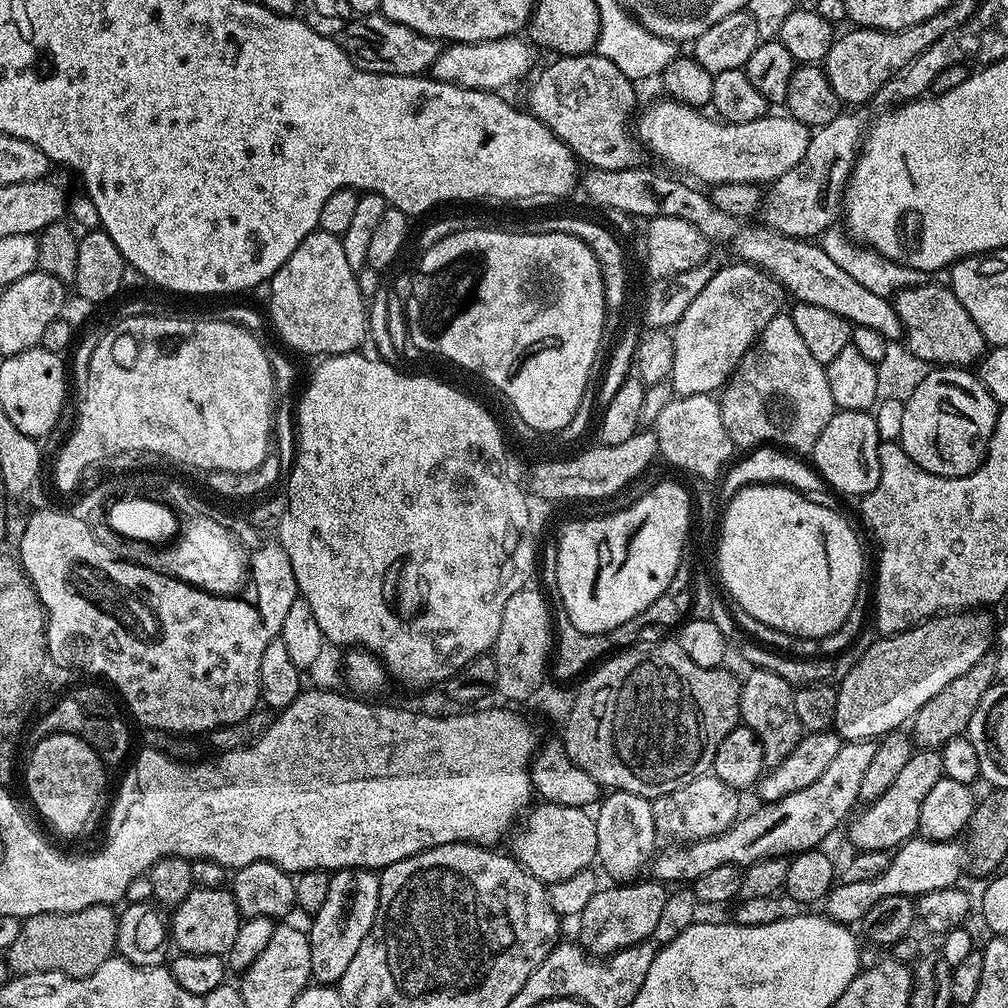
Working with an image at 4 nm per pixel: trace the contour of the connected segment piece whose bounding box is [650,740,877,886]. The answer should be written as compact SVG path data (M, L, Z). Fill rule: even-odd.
M876 740L841 743L837 756L830 761L830 767L810 786L794 794L786 794L780 800L761 803L761 808L753 812L745 811L722 834L668 846L672 848L661 847L650 861L651 879L668 886L684 886L723 864L747 866L766 858L788 858L819 849L823 845L820 843L853 815L860 800L862 777L874 758L876 746Z

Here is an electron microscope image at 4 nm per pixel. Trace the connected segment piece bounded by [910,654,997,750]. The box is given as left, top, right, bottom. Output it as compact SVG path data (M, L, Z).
M989 654L974 662L974 666L966 670L966 674L954 678L954 682L950 682L941 692L934 694L934 698L930 698L930 702L926 702L926 706L922 706L922 710L918 710L912 717L910 735L915 747L939 750L946 742L950 742L950 738L965 735L974 710L978 710L978 702L982 702L982 694L986 694L986 690L990 690L995 683L997 683L996 657Z

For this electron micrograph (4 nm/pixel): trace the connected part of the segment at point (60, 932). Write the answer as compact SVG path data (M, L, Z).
M95 904L86 910L73 912L43 912L27 917L18 930L18 938L6 953L9 973L21 976L35 972L61 972L74 978L82 978L94 974L102 962L106 962L116 952L116 921L118 912L107 904Z

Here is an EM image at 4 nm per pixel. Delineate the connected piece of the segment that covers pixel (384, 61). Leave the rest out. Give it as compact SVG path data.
M364 14L353 19L342 36L342 47L356 68L379 76L418 76L431 69L441 41L418 34L382 14Z

